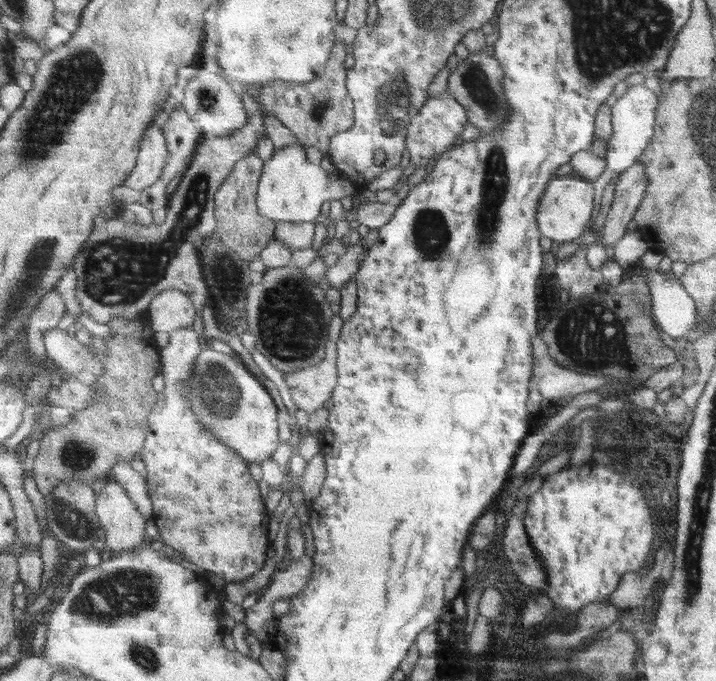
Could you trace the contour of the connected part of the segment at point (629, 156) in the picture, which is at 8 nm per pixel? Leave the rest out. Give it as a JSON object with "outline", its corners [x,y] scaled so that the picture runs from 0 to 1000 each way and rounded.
{"outline":[[[902,125],[877,126],[876,134],[862,144],[860,153],[853,157],[853,175],[856,195],[848,206],[848,238],[844,253],[828,267],[830,291],[835,302],[844,278],[852,273],[853,264],[862,261],[867,253],[888,241],[899,217],[908,211],[913,200],[916,160],[919,160],[919,142]]]}

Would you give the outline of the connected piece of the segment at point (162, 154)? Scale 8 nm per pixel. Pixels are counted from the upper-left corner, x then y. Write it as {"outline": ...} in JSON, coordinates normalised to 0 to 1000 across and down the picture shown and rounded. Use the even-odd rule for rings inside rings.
{"outline":[[[214,181],[201,201],[190,250],[180,258],[176,272],[197,282],[215,273],[233,250],[236,235],[239,220],[229,189]]]}

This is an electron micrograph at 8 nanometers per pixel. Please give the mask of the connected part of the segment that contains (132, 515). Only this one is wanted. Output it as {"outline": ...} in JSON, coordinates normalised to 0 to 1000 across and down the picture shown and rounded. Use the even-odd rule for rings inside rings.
{"outline":[[[147,709],[137,731],[135,755],[148,778],[148,802],[156,808],[156,819],[173,809],[198,805],[207,787],[205,764],[170,711]]]}

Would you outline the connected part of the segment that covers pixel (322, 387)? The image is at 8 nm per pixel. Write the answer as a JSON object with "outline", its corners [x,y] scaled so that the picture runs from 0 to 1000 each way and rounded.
{"outline":[[[457,505],[457,527],[436,542],[397,549],[412,593],[430,608],[441,608],[453,599],[453,590],[464,587],[473,567],[473,505]]]}

